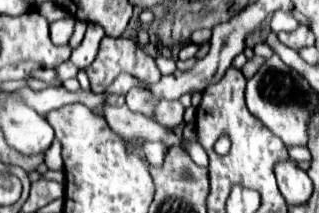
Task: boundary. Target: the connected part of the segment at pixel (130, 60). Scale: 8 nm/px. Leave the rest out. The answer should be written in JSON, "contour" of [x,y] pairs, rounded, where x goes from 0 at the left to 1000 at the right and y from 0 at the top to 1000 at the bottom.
{"contour":[[[332,169],[288,315],[273,319],[288,432],[320,441],[339,394],[382,338],[401,338],[464,394],[502,376],[502,329],[489,319],[476,263],[458,254],[420,188]]]}

